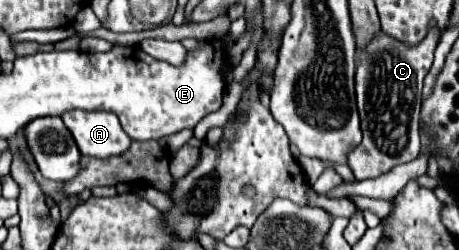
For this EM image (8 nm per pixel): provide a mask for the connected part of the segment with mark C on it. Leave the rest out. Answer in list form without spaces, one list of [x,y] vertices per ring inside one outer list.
[[[429,26],[429,34],[425,40],[421,40],[417,46],[405,46],[403,42],[397,42],[397,38],[387,38],[385,32],[379,32],[373,36],[373,40],[365,46],[365,50],[357,50],[357,68],[355,68],[355,88],[357,88],[357,108],[361,116],[361,130],[363,130],[363,142],[349,152],[347,162],[353,170],[357,180],[377,178],[385,172],[389,172],[397,164],[411,162],[419,156],[419,110],[421,110],[421,88],[423,78],[429,72],[433,64],[433,52],[441,38],[441,30],[437,26]]]

